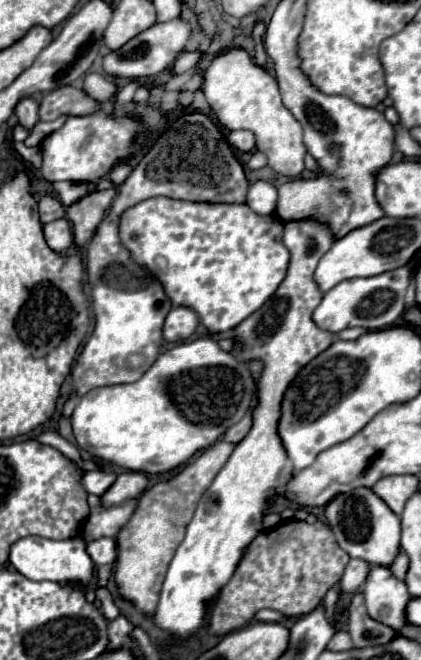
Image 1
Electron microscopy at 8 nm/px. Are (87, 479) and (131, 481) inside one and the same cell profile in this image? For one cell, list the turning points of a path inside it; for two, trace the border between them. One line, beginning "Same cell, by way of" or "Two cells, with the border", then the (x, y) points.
Two cells, with the border (99, 497), (116, 481), (117, 472)

